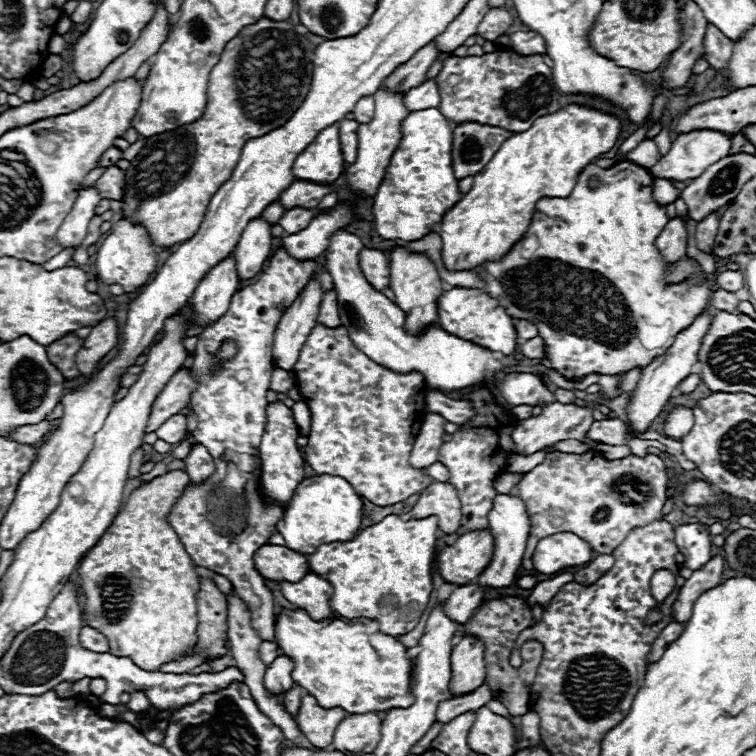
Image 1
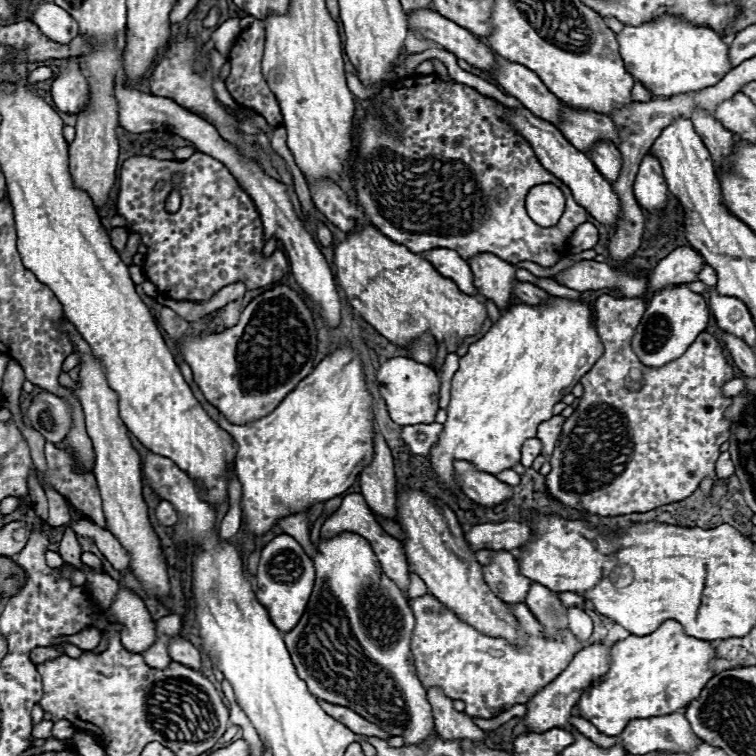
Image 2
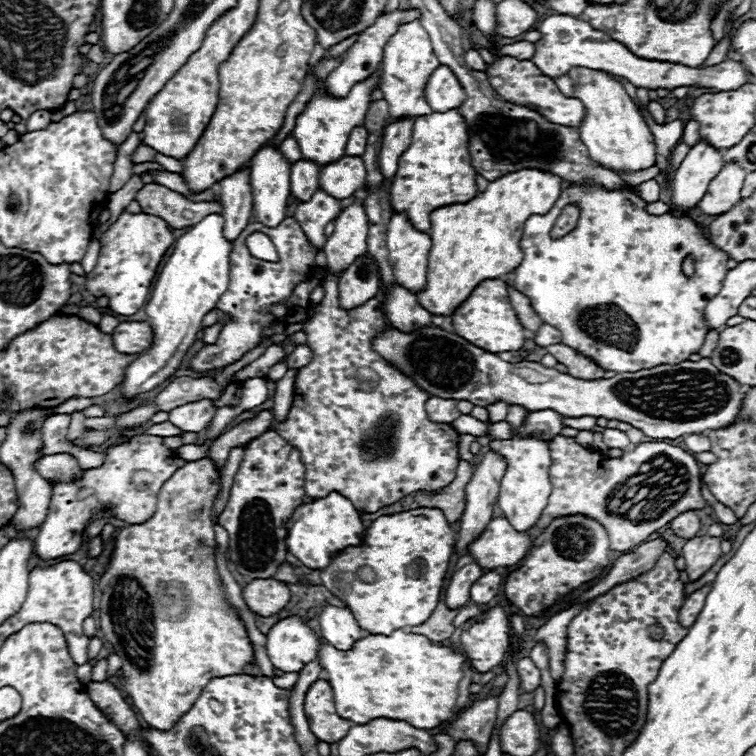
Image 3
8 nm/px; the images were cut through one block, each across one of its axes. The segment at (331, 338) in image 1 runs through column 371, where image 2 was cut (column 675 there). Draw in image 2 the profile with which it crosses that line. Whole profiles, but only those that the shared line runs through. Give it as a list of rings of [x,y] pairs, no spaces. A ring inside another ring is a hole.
[[[608,294],[594,302],[592,324],[604,352],[580,380],[584,394],[574,414],[564,422],[560,442],[550,458],[552,472],[546,476],[548,496],[566,508],[600,516],[648,512],[690,496],[706,476],[712,480],[718,478],[714,464],[720,456],[720,446],[730,436],[730,420],[726,420],[724,412],[732,404],[732,398],[722,396],[722,386],[726,380],[734,378],[734,368],[724,356],[720,342],[708,332],[702,332],[678,360],[662,368],[644,366],[638,356],[634,356],[630,344],[644,314],[644,306],[644,302],[624,302]]]

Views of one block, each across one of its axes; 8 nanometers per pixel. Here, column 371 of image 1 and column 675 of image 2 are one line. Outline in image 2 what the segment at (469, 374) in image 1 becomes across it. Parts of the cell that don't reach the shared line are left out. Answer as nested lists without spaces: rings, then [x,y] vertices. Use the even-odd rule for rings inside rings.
[[[688,284],[666,286],[652,296],[636,328],[636,336],[632,338],[632,348],[646,366],[654,366],[654,368],[664,366],[666,362],[676,360],[686,352],[686,348],[696,340],[696,336],[706,330],[708,320],[710,320],[708,304],[700,294],[692,292]]]

